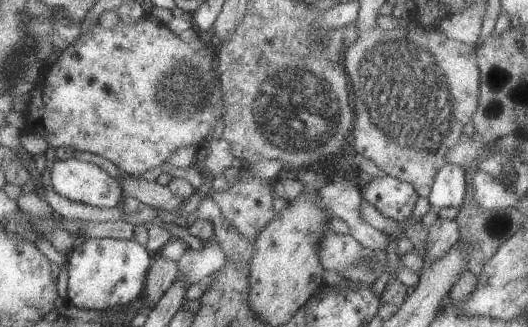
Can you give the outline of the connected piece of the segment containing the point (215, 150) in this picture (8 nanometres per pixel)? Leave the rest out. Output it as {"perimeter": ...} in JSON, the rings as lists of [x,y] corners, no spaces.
{"perimeter":[[[220,137],[210,138],[201,147],[202,159],[204,159],[204,177],[213,180],[224,175],[224,171],[232,167],[235,159],[230,143]]]}

